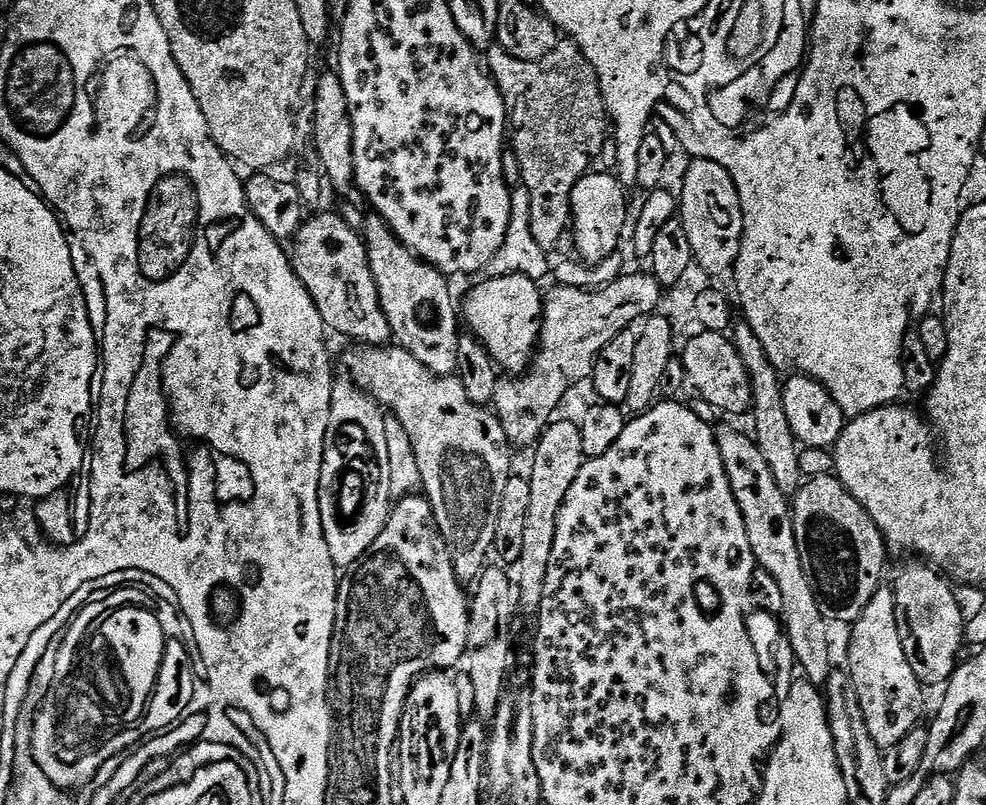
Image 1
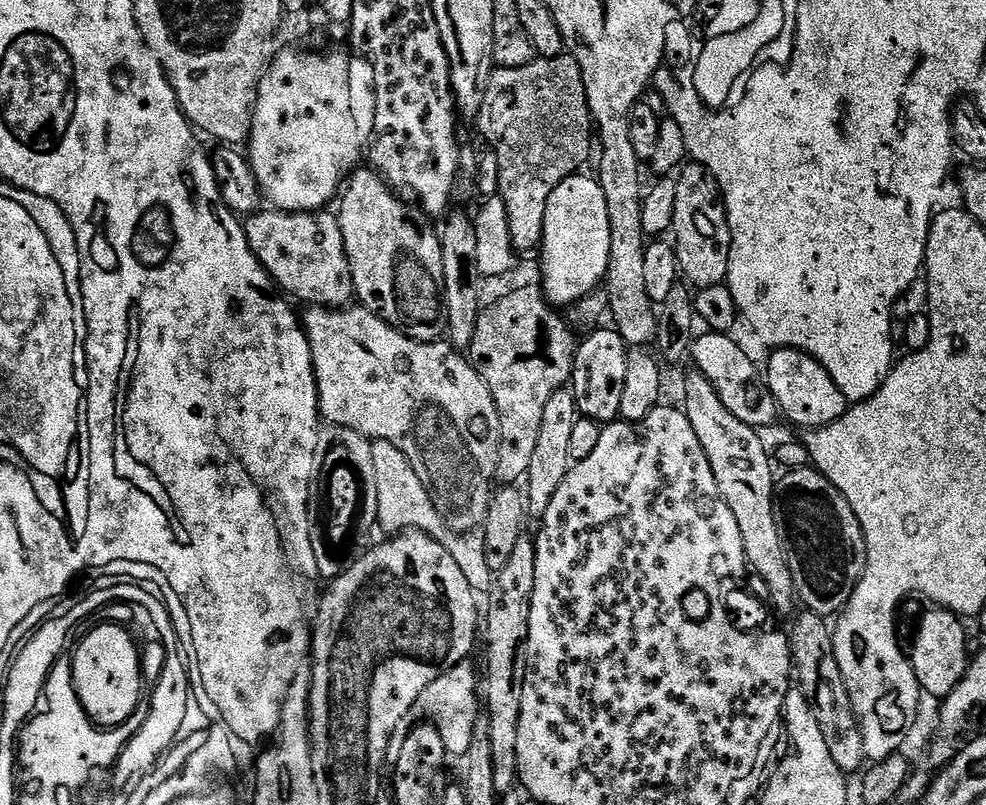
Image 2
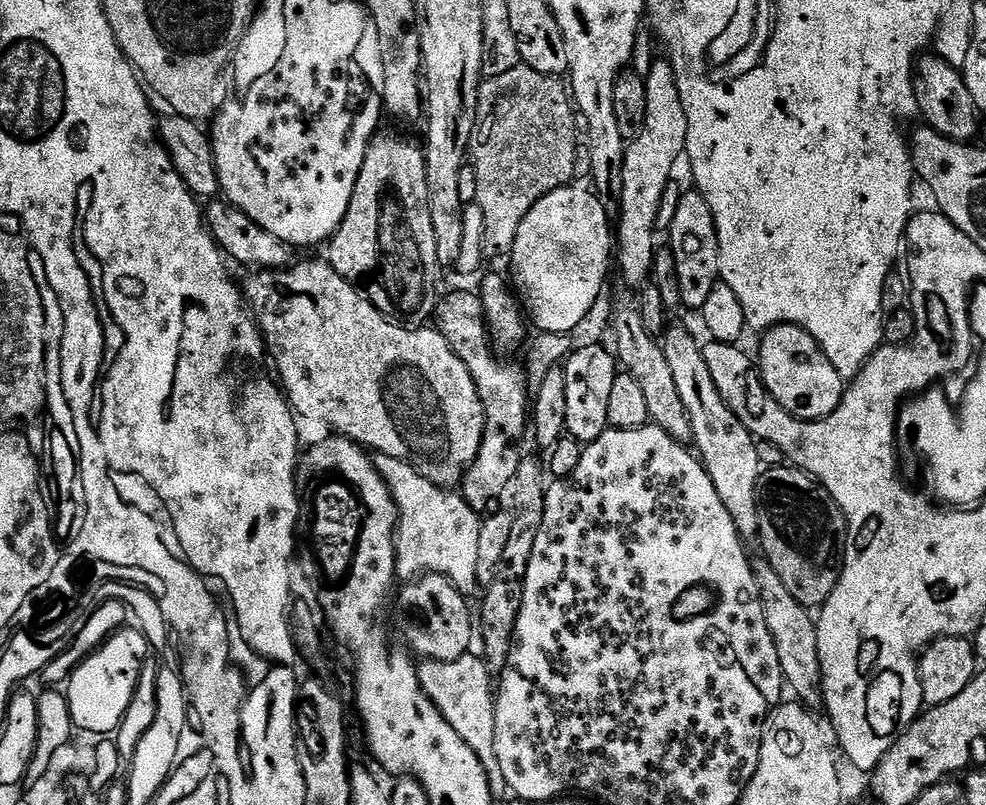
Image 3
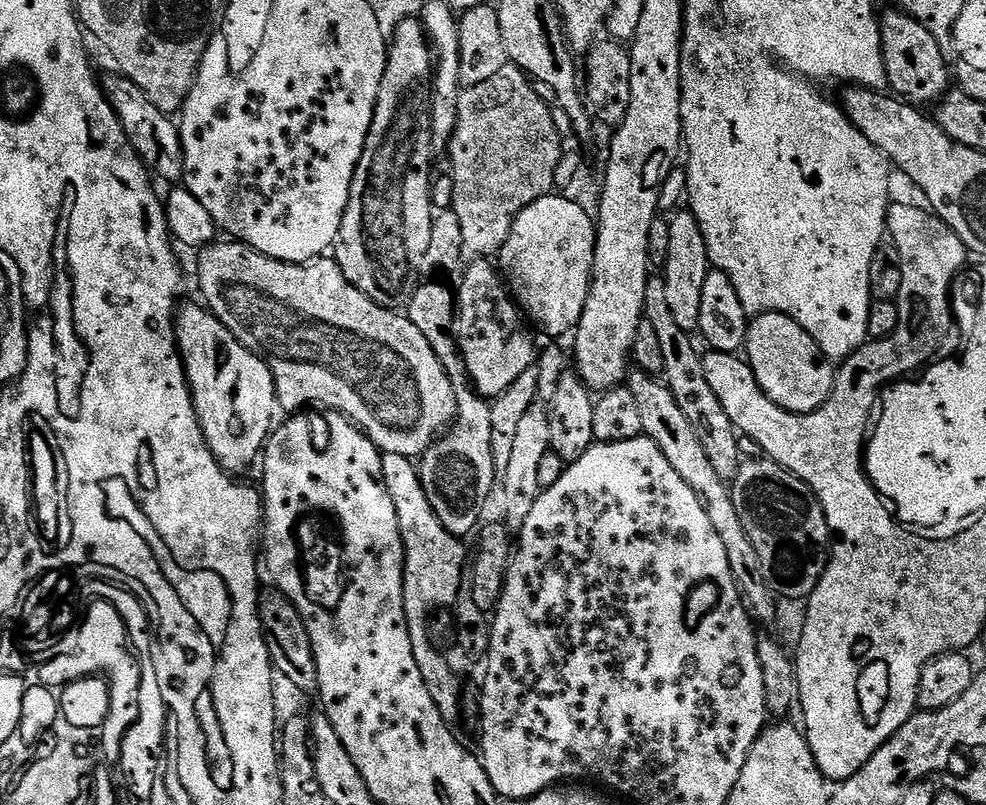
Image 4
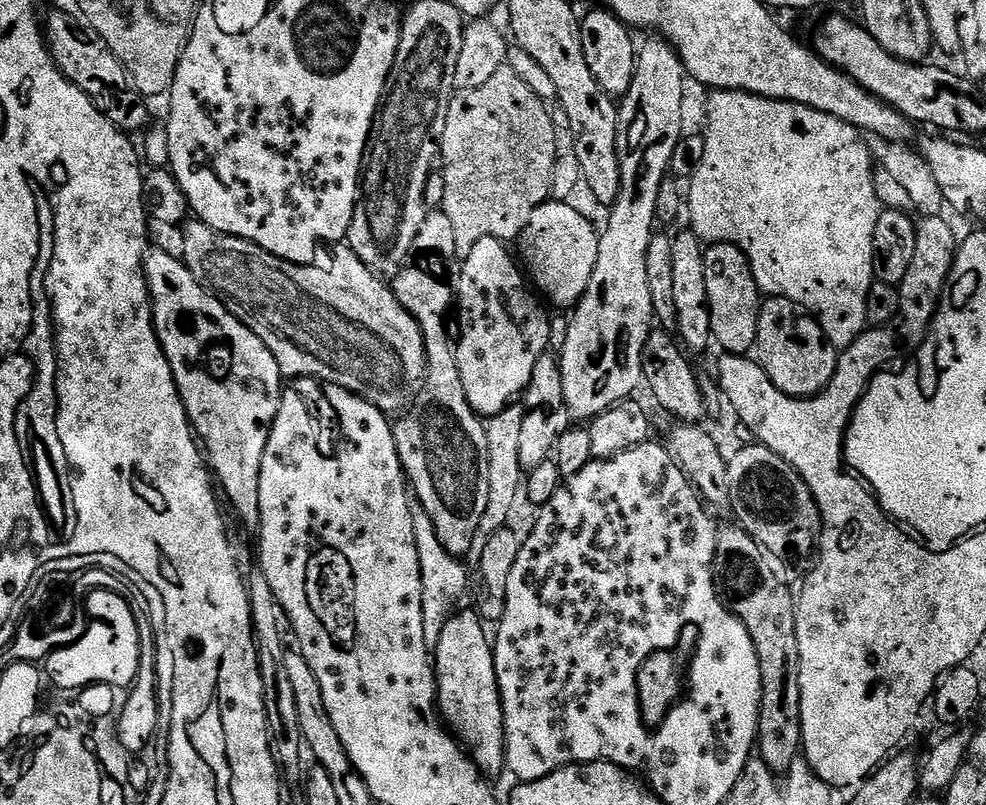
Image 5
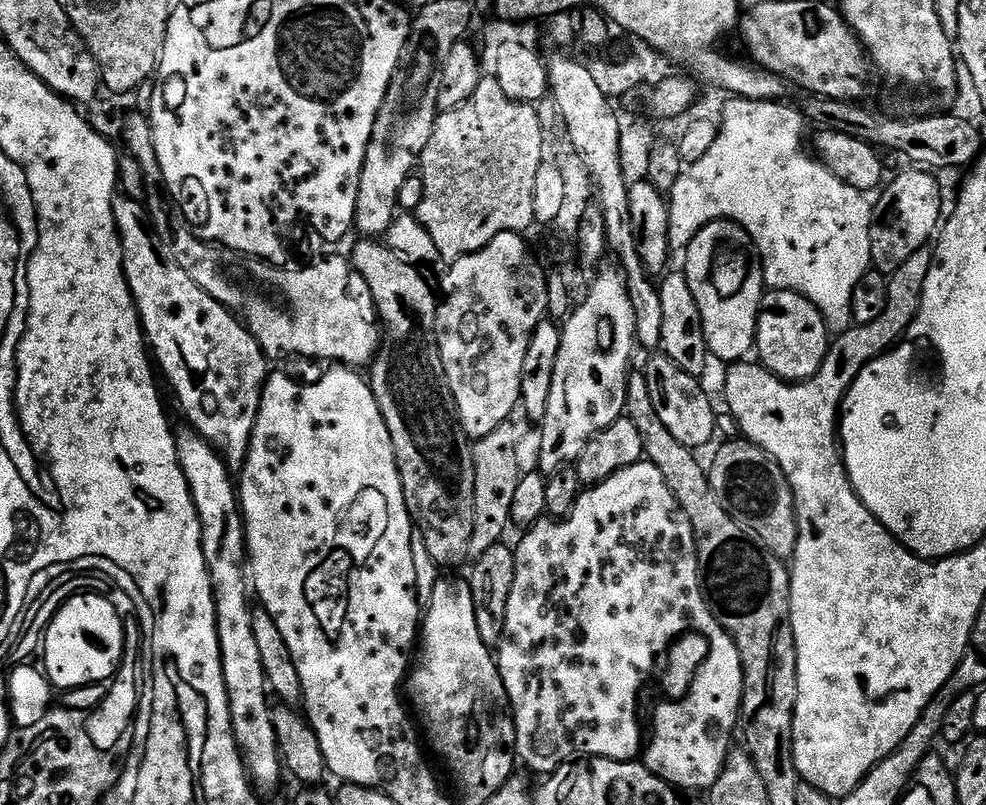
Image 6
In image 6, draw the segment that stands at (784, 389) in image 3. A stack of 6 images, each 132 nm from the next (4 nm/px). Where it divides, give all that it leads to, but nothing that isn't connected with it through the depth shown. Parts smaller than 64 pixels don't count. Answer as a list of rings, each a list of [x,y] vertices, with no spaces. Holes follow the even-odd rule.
[[[786,288],[765,291],[764,298],[760,302],[760,317],[756,323],[755,351],[760,352],[759,363],[782,380],[803,382],[815,375],[822,366],[829,345],[830,329],[828,323],[824,320],[824,315],[820,313],[819,308],[811,300],[807,300],[801,292],[789,292]]]

